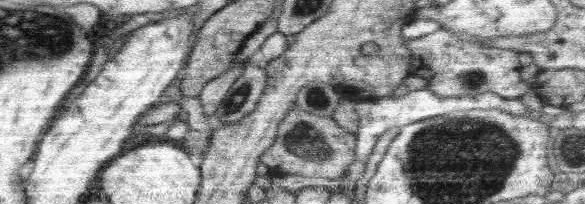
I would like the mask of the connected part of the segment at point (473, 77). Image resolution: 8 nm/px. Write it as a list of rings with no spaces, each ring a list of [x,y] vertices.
[[[440,28],[434,33],[405,41],[409,51],[409,75],[426,79],[432,93],[440,97],[464,97],[492,92],[496,95],[520,100],[530,111],[540,110],[543,102],[538,95],[532,93],[530,85],[521,79],[518,61],[519,53],[504,48],[486,48],[476,41],[460,40],[451,32]]]

